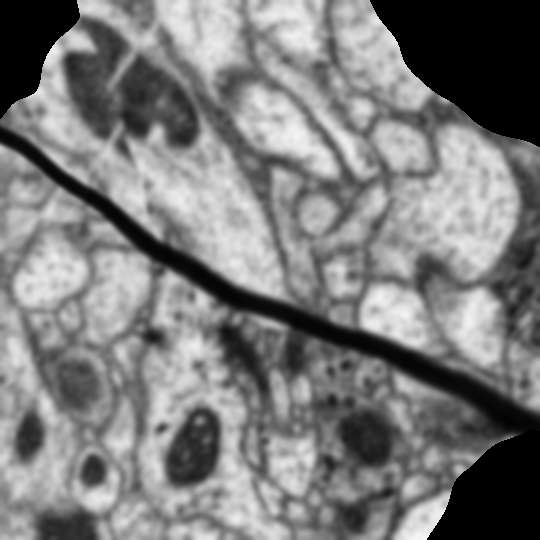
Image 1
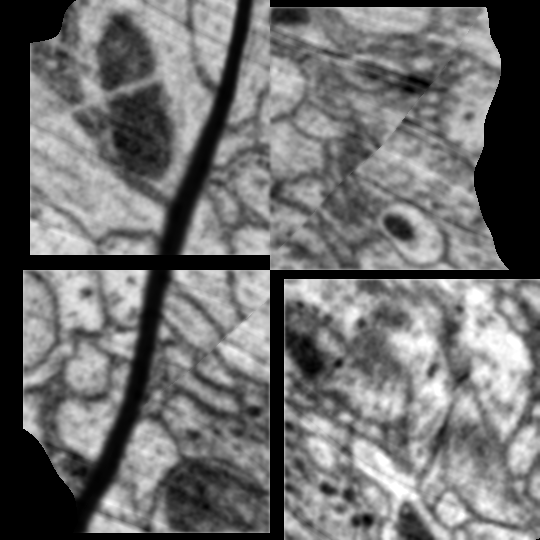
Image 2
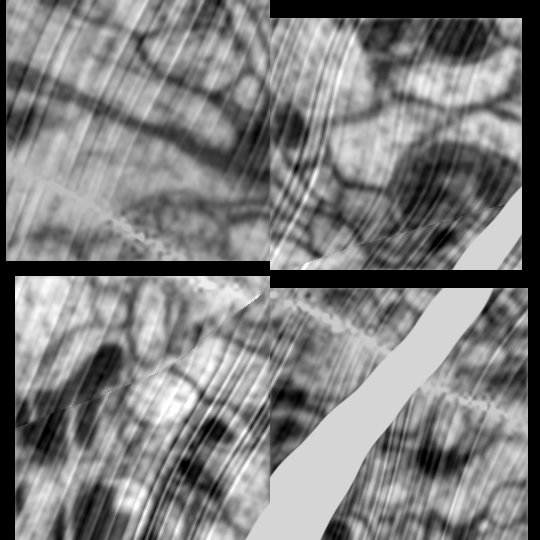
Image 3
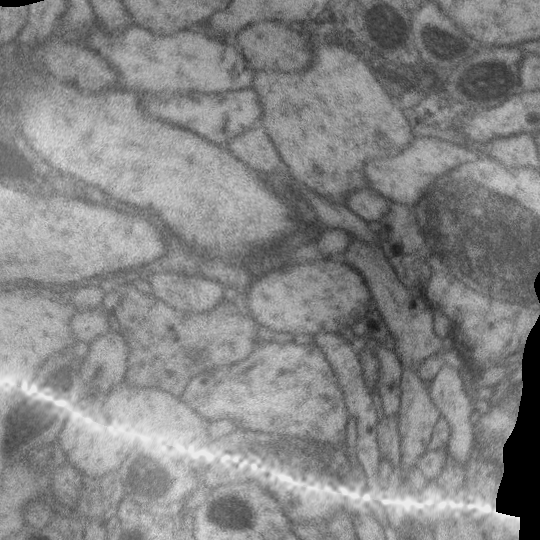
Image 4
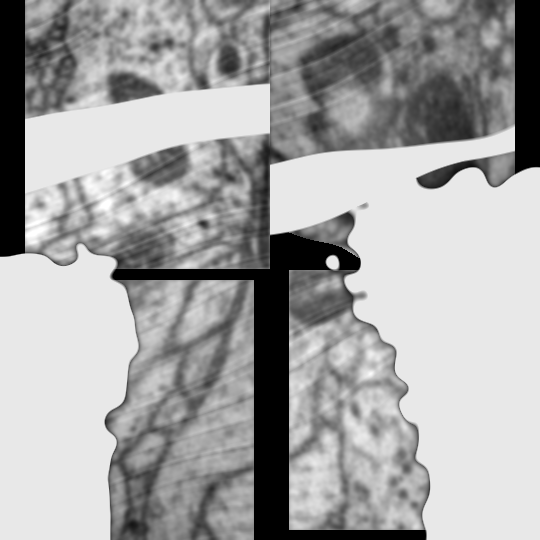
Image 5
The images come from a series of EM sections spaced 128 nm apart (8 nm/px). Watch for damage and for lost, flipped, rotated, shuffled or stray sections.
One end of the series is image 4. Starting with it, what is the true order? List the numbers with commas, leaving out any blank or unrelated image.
4, 3, 2, 1, 5

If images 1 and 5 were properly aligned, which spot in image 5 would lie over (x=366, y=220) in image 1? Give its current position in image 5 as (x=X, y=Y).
(x=122, y=427)

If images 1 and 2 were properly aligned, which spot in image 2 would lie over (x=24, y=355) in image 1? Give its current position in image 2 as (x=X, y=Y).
(x=342, y=89)

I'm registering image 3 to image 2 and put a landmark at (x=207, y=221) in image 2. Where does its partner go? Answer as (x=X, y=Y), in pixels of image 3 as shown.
(x=192, y=188)

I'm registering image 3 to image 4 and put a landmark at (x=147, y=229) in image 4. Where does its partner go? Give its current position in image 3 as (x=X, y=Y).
(x=173, y=156)

